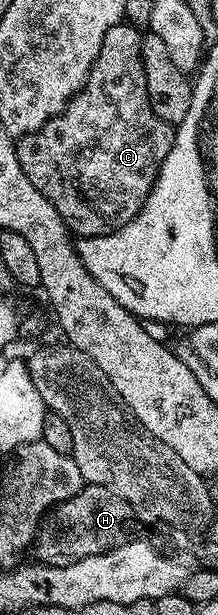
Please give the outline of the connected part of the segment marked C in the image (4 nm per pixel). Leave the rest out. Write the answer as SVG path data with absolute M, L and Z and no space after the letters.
M123 21L112 25L112 29L108 29L108 33L104 33L104 45L100 45L100 53L92 65L85 85L70 98L70 104L56 117L49 119L39 131L31 135L21 136L16 143L20 169L24 169L28 181L32 181L32 185L36 185L36 189L40 189L40 193L44 193L44 197L48 197L48 201L52 201L56 213L60 213L60 217L66 222L68 230L78 237L107 235L113 231L119 231L121 227L128 225L128 221L135 219L138 215L138 210L146 204L150 190L154 188L158 171L164 165L164 161L174 144L175 128L169 123L160 121L160 117L156 117L156 113L152 113L152 105L148 101L148 85L144 81L144 67L140 57L142 36L143 32L128 22Z

